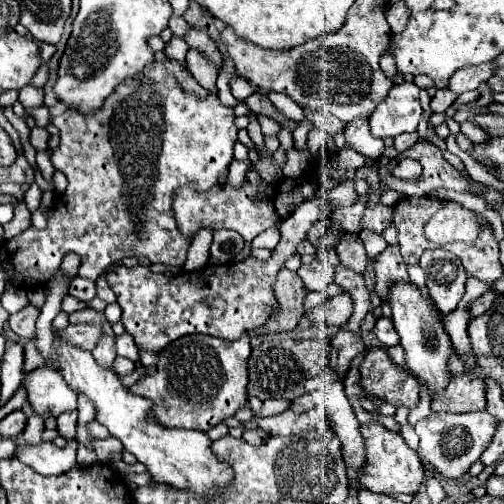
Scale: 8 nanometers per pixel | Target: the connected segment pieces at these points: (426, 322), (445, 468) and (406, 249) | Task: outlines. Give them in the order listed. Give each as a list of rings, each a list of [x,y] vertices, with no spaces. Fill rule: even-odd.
[[[411,282],[409,286],[393,286],[389,304],[393,308],[393,322],[401,336],[401,344],[405,346],[405,358],[409,362],[409,370],[427,380],[429,394],[443,390],[445,382],[449,382],[449,368],[445,362],[453,354],[443,322],[435,316],[435,310],[423,300],[421,292]]]
[[[465,412],[465,414],[429,414],[427,418],[415,424],[415,430],[421,438],[419,458],[429,464],[443,478],[461,478],[473,462],[479,460],[483,450],[491,444],[497,428],[497,420],[487,412]]]
[[[405,196],[395,204],[395,226],[399,230],[399,250],[407,264],[419,264],[421,254],[427,248],[433,248],[433,244],[421,234],[421,228],[437,212],[437,206],[441,206],[441,202],[433,202],[427,196]]]

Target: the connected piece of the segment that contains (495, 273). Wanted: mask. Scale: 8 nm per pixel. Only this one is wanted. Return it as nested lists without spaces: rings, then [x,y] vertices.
[[[485,230],[481,238],[473,246],[465,246],[463,242],[451,242],[449,246],[443,246],[449,252],[453,252],[467,272],[467,276],[473,276],[481,282],[495,282],[503,278],[503,266],[499,262],[499,246],[495,242],[493,230]]]

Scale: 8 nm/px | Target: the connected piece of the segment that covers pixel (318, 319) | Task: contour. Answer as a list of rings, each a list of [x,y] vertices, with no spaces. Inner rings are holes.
[[[347,292],[339,294],[339,296],[333,296],[333,298],[327,298],[325,304],[317,306],[313,312],[307,314],[307,320],[313,324],[313,326],[319,326],[319,328],[327,328],[327,326],[341,326],[341,324],[347,324],[347,320],[351,318],[353,314],[353,304],[351,304],[351,298]]]

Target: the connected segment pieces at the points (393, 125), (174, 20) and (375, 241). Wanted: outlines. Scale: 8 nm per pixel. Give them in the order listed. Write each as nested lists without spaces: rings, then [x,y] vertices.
[[[403,82],[393,86],[387,98],[377,104],[369,116],[369,126],[375,138],[395,138],[405,132],[415,132],[419,118],[419,86],[413,82]]]
[[[171,16],[168,27],[173,30],[173,36],[179,36],[179,38],[183,38],[189,30],[189,24],[183,20],[183,16]]]
[[[363,230],[363,232],[359,234],[359,238],[361,238],[361,242],[363,242],[365,250],[367,250],[367,256],[369,256],[371,260],[375,260],[375,258],[387,248],[387,242],[383,240],[383,236],[375,236],[375,234],[369,232],[369,230]]]

